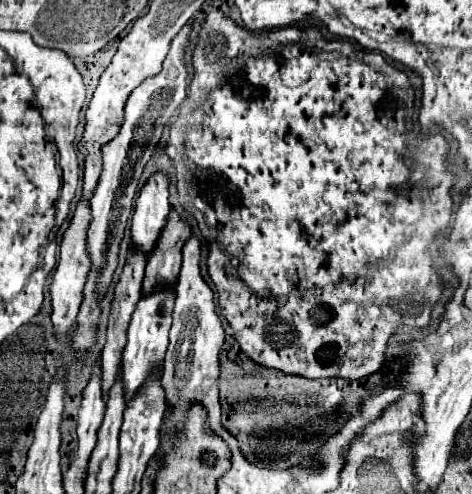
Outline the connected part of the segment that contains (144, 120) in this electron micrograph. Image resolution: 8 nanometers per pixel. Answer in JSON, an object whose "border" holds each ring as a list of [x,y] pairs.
{"border":[[[190,18],[182,30],[176,34],[176,38],[170,44],[170,52],[164,58],[162,70],[150,78],[146,78],[138,88],[134,88],[126,100],[124,108],[124,122],[110,142],[102,144],[102,160],[104,170],[100,176],[100,182],[94,190],[92,204],[92,216],[94,224],[90,224],[88,240],[90,240],[90,258],[92,258],[92,270],[84,288],[84,300],[78,312],[78,330],[74,336],[74,348],[76,350],[94,350],[94,332],[100,316],[98,300],[106,294],[108,284],[112,280],[112,272],[118,264],[118,244],[124,236],[126,224],[132,216],[132,204],[136,196],[136,188],[140,182],[140,176],[144,172],[146,162],[150,160],[156,144],[162,138],[164,126],[174,118],[180,104],[186,98],[186,86],[188,86],[188,66],[186,66],[186,48],[190,42],[194,18]]]}

